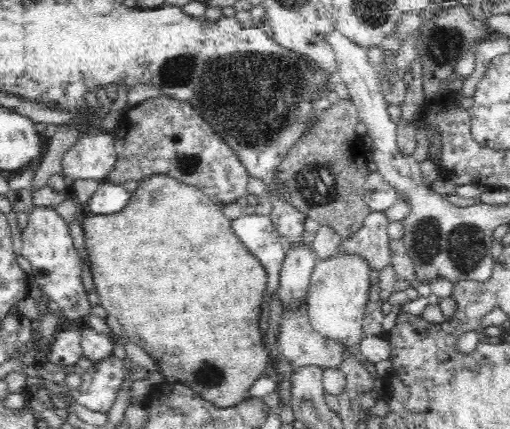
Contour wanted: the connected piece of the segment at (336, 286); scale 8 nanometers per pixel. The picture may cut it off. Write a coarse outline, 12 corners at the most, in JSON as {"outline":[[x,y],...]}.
{"outline":[[362,257],[317,260],[306,309],[320,336],[360,353],[371,289]]}

